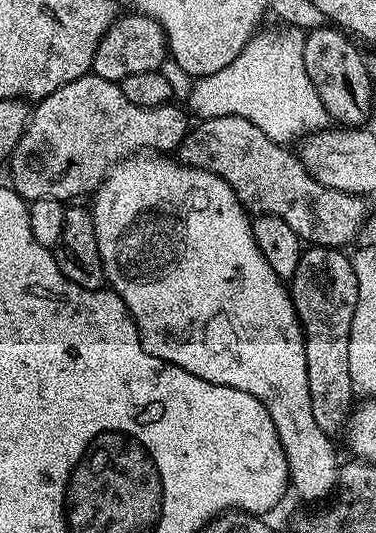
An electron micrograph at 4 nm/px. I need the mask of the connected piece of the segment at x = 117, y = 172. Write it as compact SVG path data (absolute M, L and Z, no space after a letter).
M140 153L129 159L120 159L107 172L103 184L93 192L91 201L89 210L93 217L93 229L97 233L97 249L101 253L104 280L109 284L110 290L119 295L121 301L125 301L129 313L134 317L135 328L145 353L166 363L177 365L185 369L185 373L193 373L193 377L201 377L201 381L209 381L213 385L225 385L229 389L241 389L241 393L249 393L249 397L257 397L257 401L265 405L269 417L273 417L273 425L277 429L277 437L285 453L290 490L296 491L303 499L324 498L323 500L326 500L336 490L341 459L335 456L335 447L331 444L334 443L332 436L326 435L321 425L313 421L313 401L309 401L309 377L305 369L303 330L291 300L288 284L280 279L277 273L273 273L269 261L265 261L263 251L255 240L252 220L248 212L243 210L241 201L235 196L231 186L221 177L205 169L188 167L186 163L180 163L178 158L168 157L163 153Z

